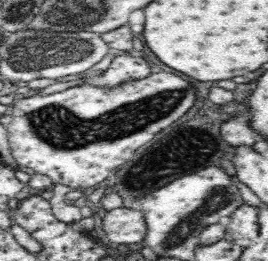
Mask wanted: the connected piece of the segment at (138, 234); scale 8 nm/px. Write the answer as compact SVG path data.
M120 207L107 211L102 219L102 230L111 244L130 245L143 242L148 224L142 211Z

